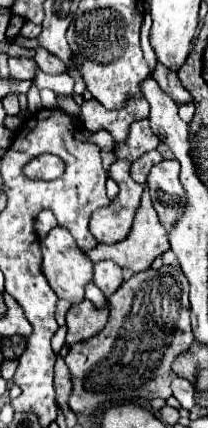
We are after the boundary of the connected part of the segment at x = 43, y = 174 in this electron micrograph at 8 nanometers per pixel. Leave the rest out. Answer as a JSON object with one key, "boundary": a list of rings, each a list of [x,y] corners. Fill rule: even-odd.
{"boundary":[[[40,154],[24,166],[24,174],[30,180],[52,180],[52,178],[62,176],[64,171],[63,160],[52,154]]]}

